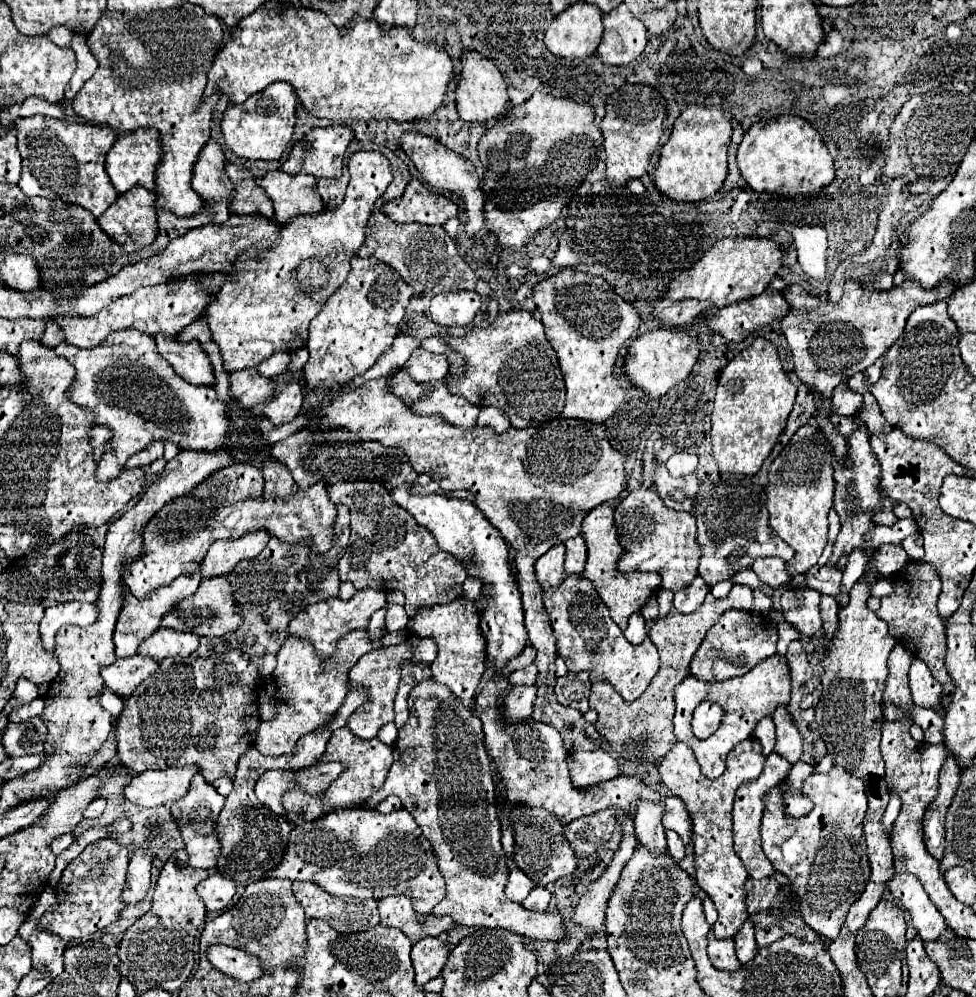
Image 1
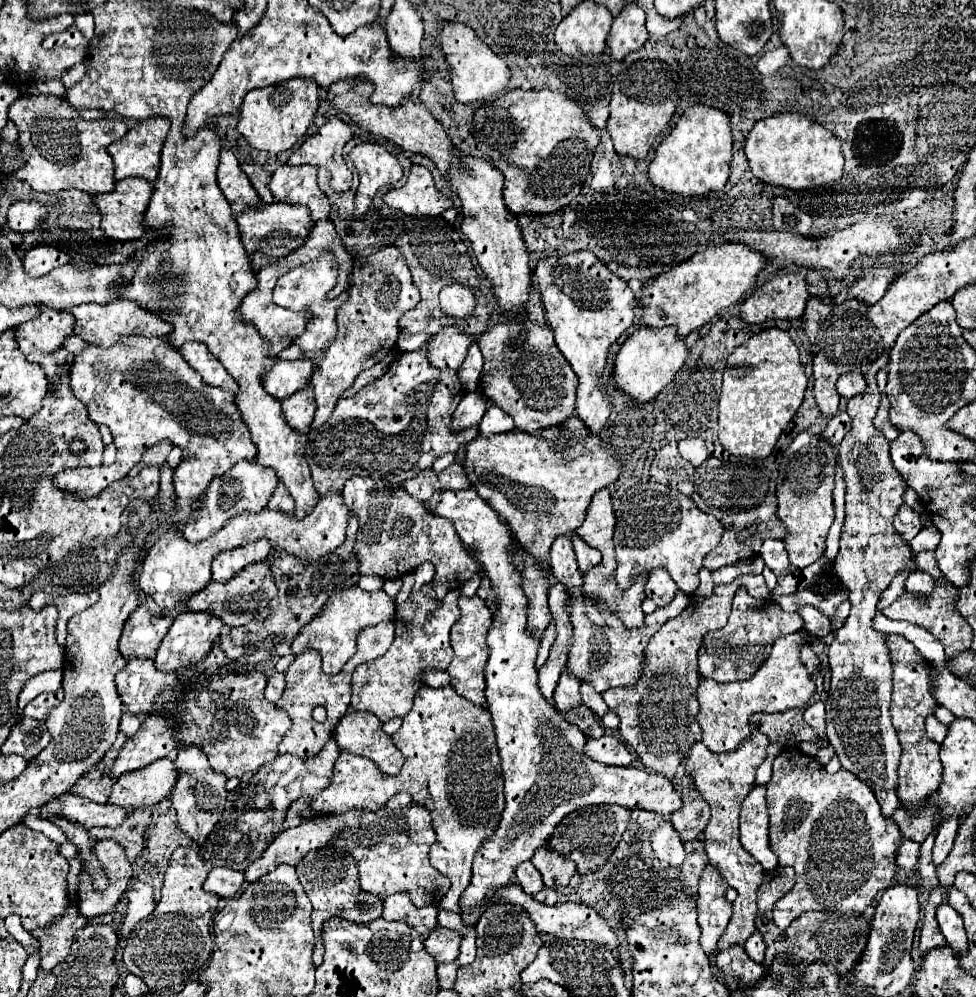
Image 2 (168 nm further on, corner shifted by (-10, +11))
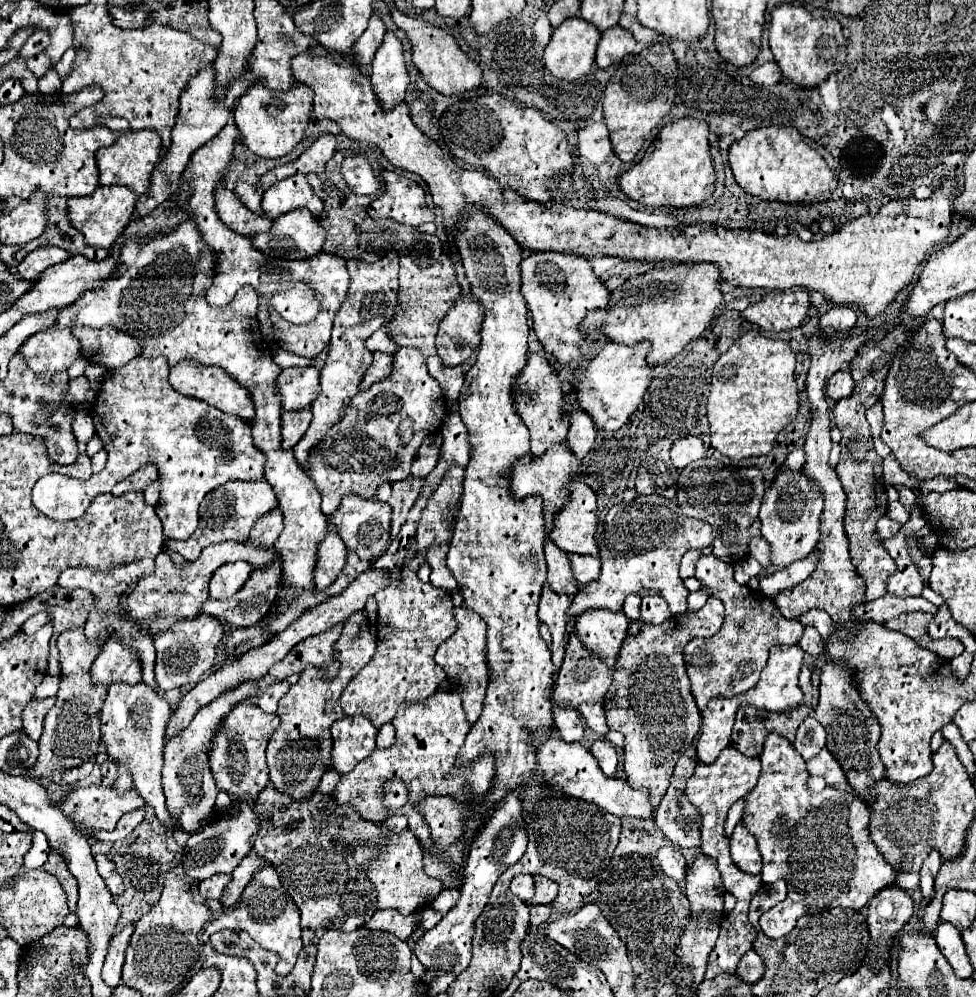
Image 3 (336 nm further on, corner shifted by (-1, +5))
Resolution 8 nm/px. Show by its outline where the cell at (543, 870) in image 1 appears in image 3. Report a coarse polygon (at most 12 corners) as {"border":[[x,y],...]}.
{"border":[[535,876],[531,904],[551,904],[557,884],[545,876]]}

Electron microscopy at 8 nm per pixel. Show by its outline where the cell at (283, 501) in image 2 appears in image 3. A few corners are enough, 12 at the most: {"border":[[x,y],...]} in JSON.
{"border":[[271,510],[257,520],[249,540],[273,548],[283,530],[281,512]]}

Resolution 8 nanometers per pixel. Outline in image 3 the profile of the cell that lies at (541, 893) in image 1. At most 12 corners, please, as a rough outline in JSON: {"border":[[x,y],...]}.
{"border":[[529,906],[531,924],[541,926],[551,918],[551,906]]}

